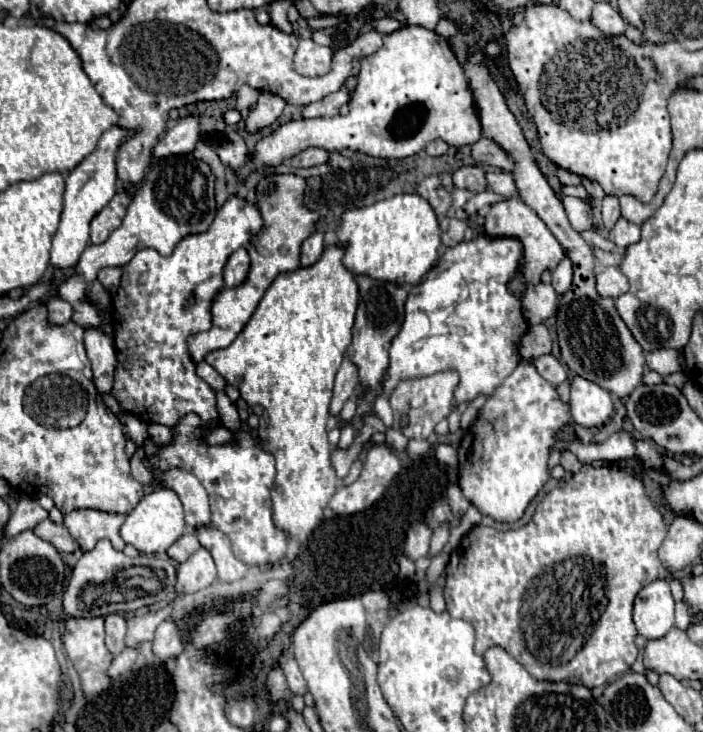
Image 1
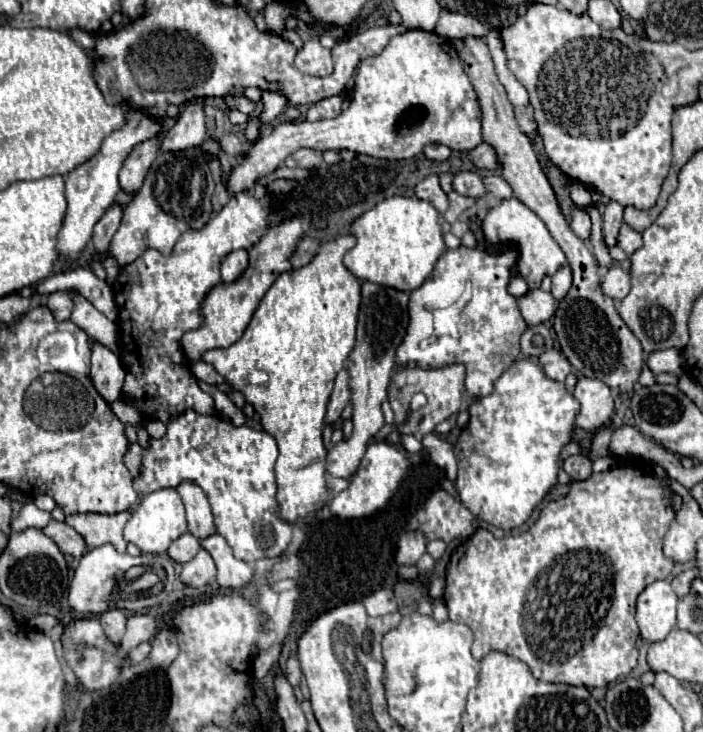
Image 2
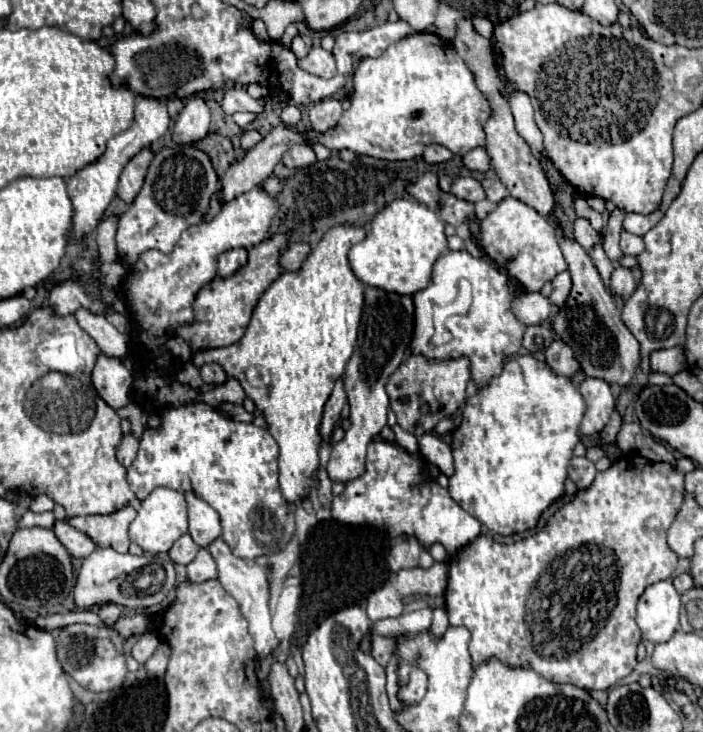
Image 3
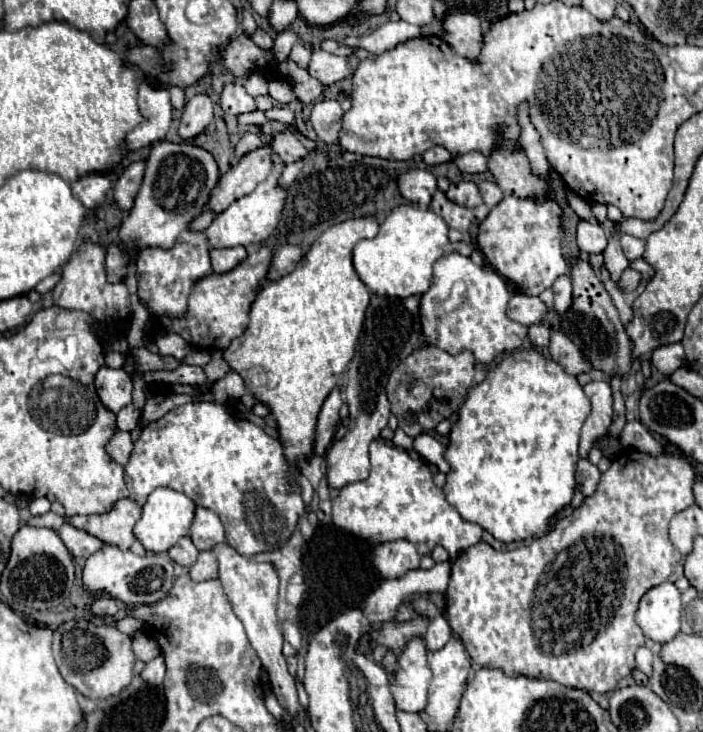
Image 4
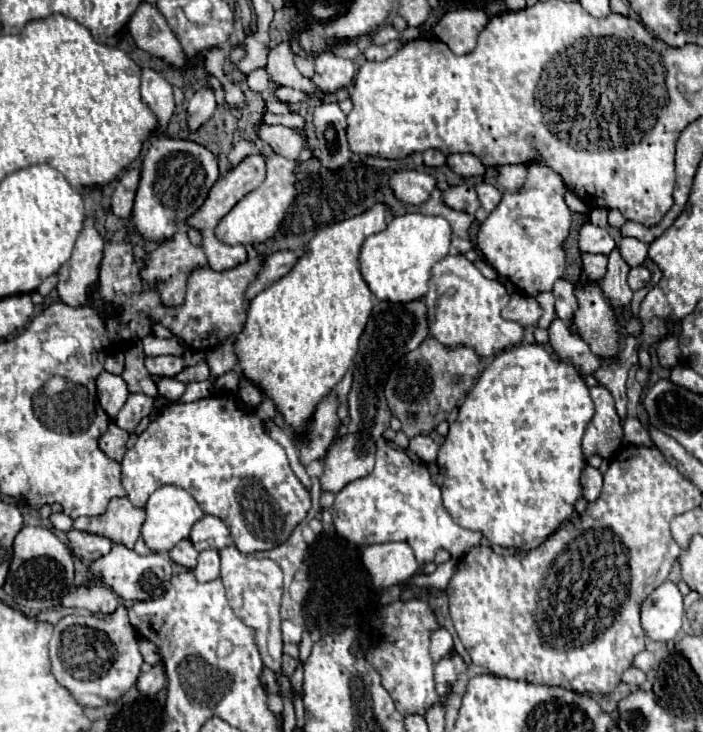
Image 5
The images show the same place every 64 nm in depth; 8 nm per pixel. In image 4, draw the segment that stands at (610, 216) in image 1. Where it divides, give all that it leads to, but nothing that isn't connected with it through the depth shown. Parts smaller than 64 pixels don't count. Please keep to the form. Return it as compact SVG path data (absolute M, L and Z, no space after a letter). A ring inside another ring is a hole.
M618 236L610 238L608 248L606 248L602 254L604 254L604 266L606 266L606 270L610 272L610 278L614 280L614 284L618 284L622 272L624 272L626 268L630 268L630 262L626 260L626 256L624 256L620 244L618 244Z

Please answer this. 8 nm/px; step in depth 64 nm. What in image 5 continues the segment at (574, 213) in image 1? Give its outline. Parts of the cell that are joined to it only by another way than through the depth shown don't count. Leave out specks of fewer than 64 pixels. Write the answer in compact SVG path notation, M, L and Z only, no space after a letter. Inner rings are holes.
M584 224L580 230L580 250L582 252L592 252L592 254L608 254L616 248L616 242L608 234L608 230L598 228L594 224Z

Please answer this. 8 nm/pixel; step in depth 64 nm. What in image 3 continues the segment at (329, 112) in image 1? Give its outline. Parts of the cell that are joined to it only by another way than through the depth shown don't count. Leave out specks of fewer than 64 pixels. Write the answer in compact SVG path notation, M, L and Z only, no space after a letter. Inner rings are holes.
M324 98L310 108L310 124L316 132L328 132L336 126L336 120L342 116L342 106L334 98Z

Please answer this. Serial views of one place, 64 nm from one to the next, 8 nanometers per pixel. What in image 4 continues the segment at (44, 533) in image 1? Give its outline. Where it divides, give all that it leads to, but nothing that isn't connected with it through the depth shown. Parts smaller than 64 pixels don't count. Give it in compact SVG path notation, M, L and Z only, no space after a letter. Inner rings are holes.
M64 524L58 530L58 534L60 534L60 538L64 540L66 548L72 552L74 558L88 558L88 556L92 556L94 552L98 552L100 548L106 546L100 538L96 538L88 532L82 532L82 530L78 530L70 524Z

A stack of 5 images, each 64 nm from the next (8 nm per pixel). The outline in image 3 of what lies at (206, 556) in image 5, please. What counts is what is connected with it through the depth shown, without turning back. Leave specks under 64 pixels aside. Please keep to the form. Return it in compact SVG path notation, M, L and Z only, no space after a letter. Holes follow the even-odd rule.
M202 548L198 552L198 556L188 564L188 580L190 582L198 582L200 584L200 582L216 578L216 574L218 574L216 562L214 562L212 554L206 548Z

